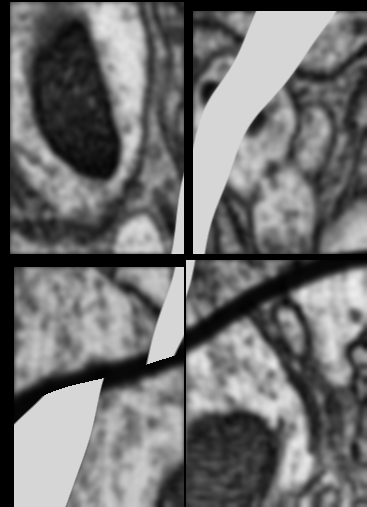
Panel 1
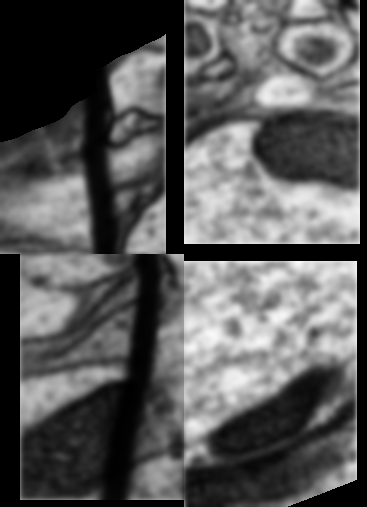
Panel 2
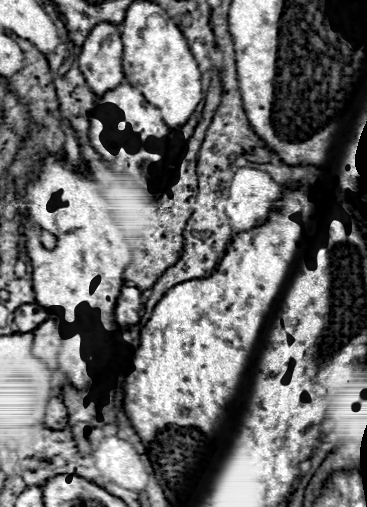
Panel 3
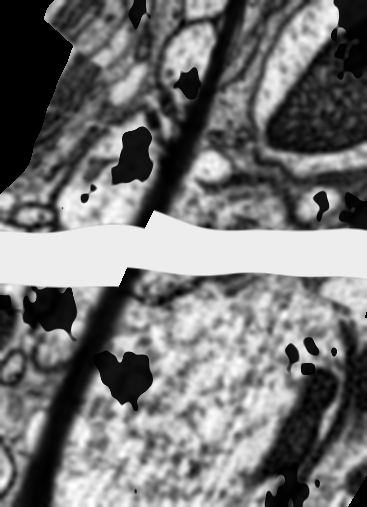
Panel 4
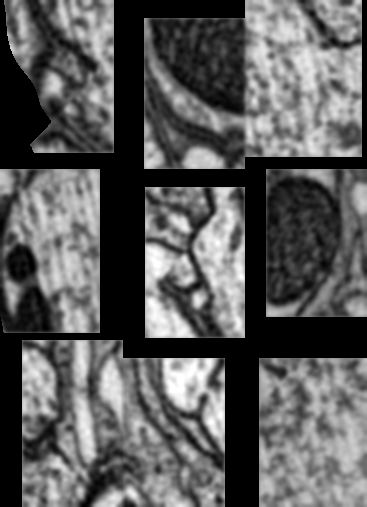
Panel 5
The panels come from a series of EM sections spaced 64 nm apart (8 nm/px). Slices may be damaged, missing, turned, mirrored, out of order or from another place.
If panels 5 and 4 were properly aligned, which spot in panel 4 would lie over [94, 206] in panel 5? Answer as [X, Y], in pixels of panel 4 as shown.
[267, 313]

